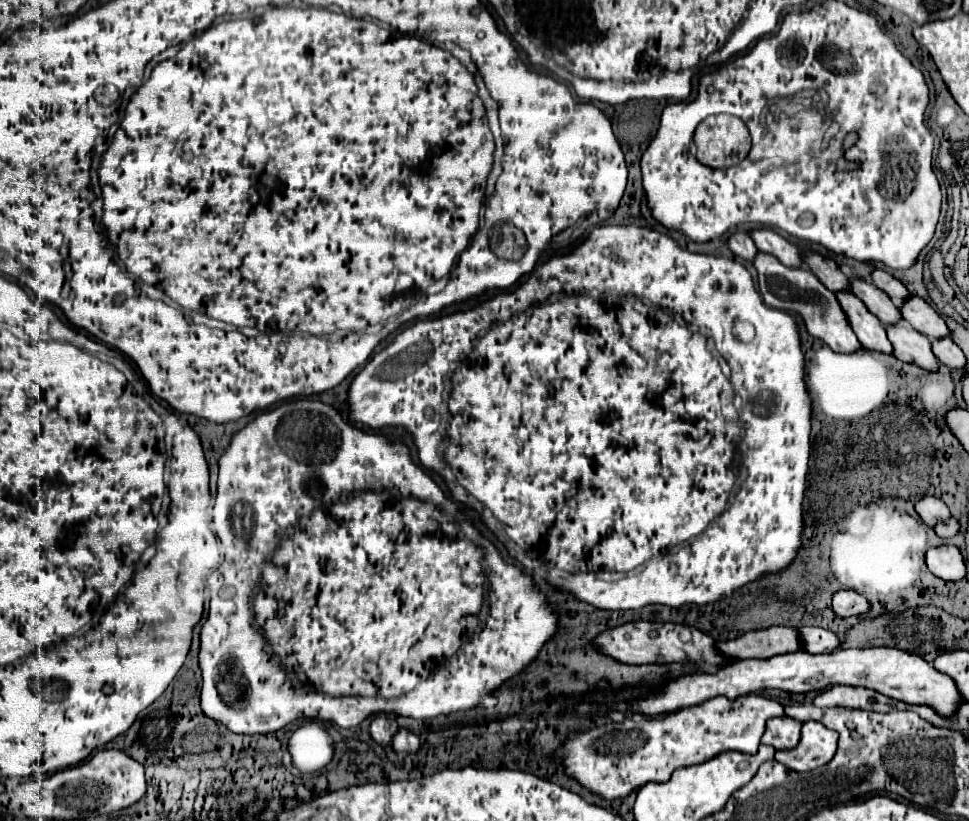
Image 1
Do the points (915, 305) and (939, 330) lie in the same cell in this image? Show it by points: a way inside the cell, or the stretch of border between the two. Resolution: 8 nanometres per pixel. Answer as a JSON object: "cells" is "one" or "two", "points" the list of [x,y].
{"cells":"one","points":[[929,317]]}

